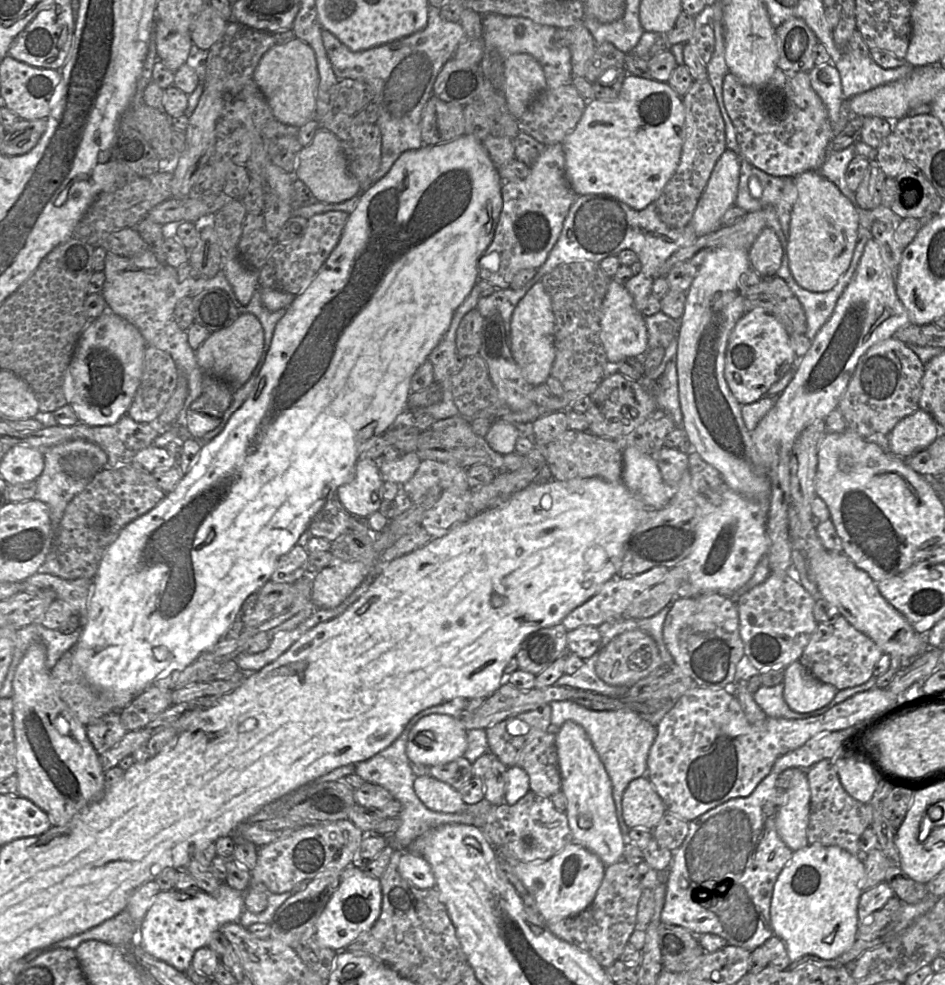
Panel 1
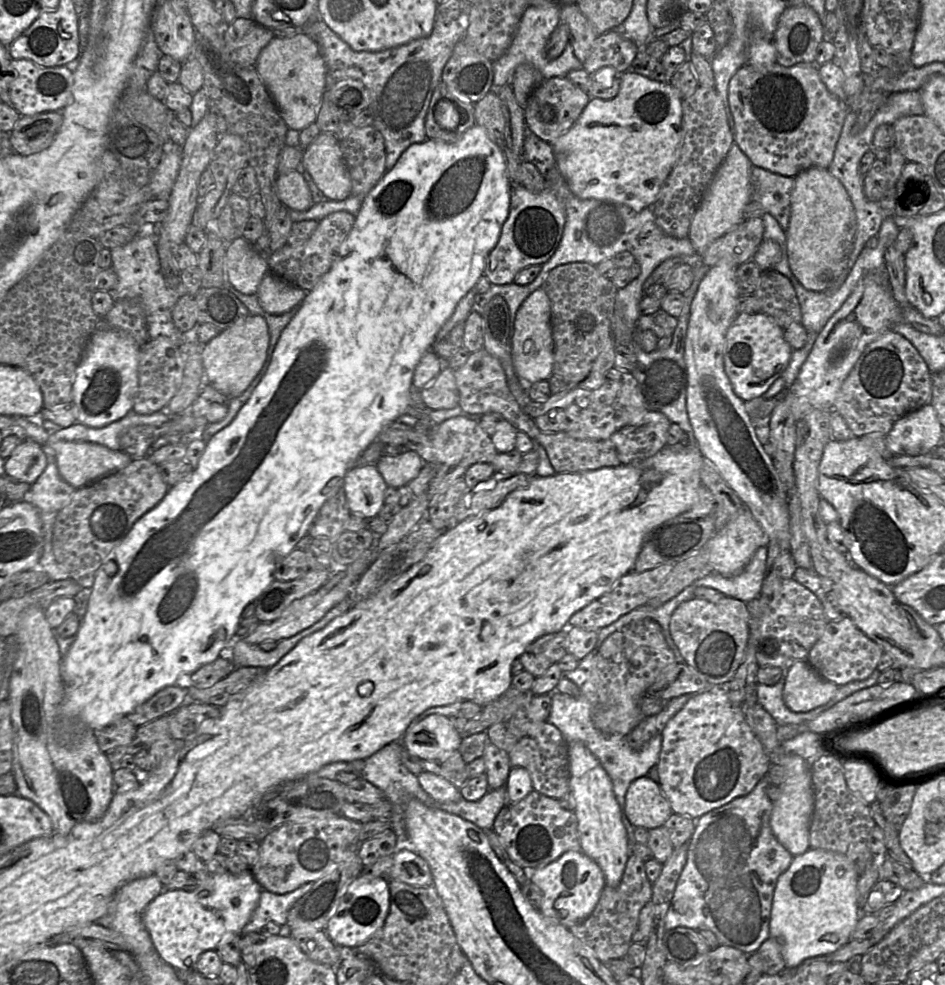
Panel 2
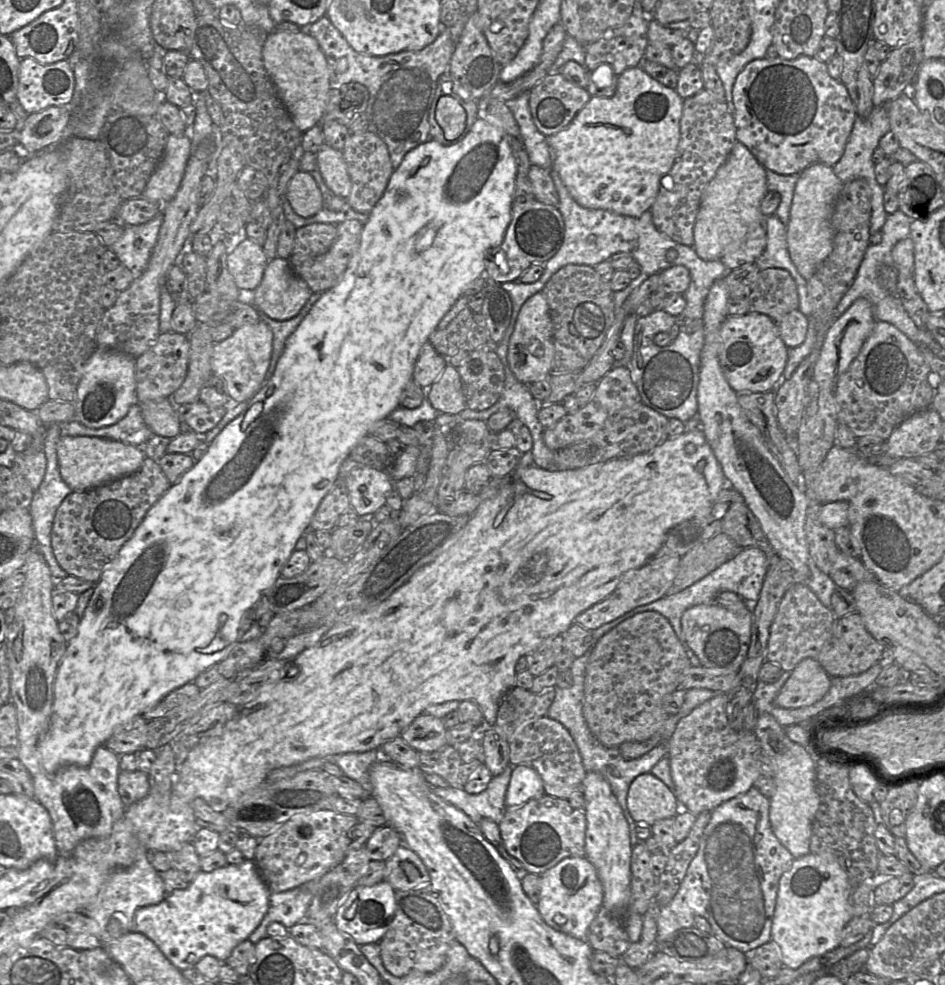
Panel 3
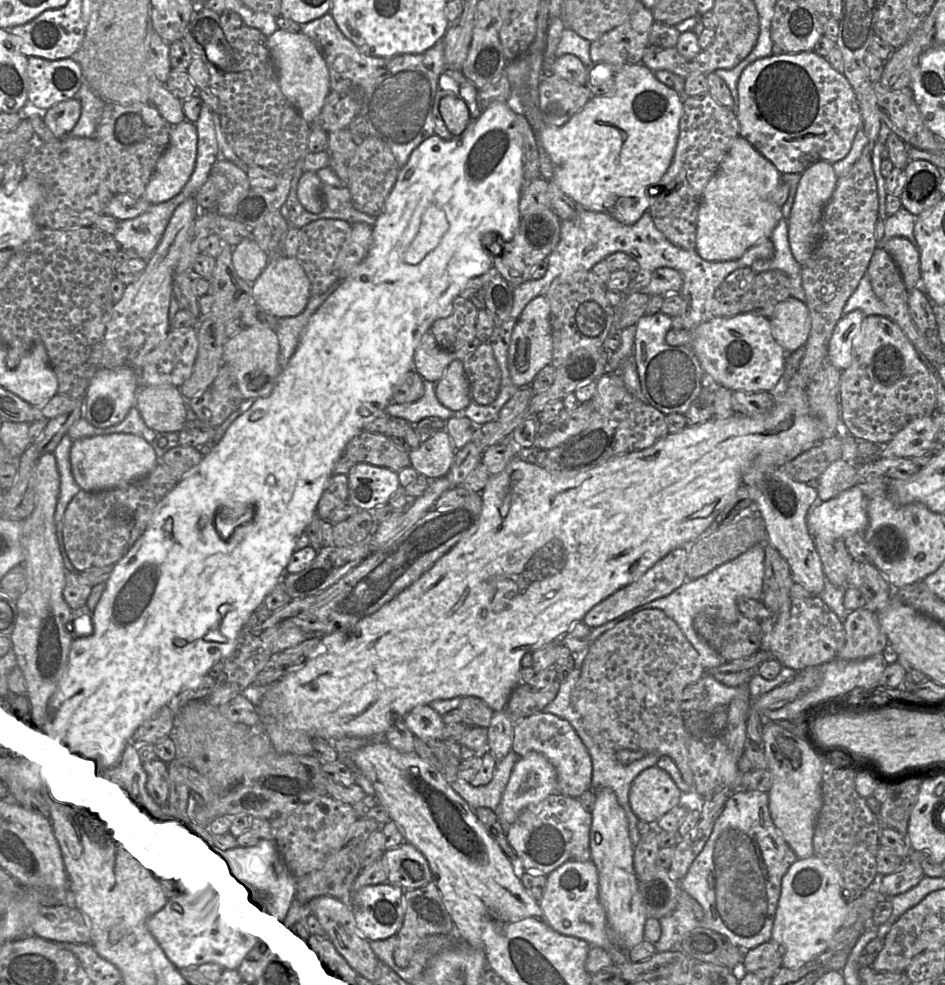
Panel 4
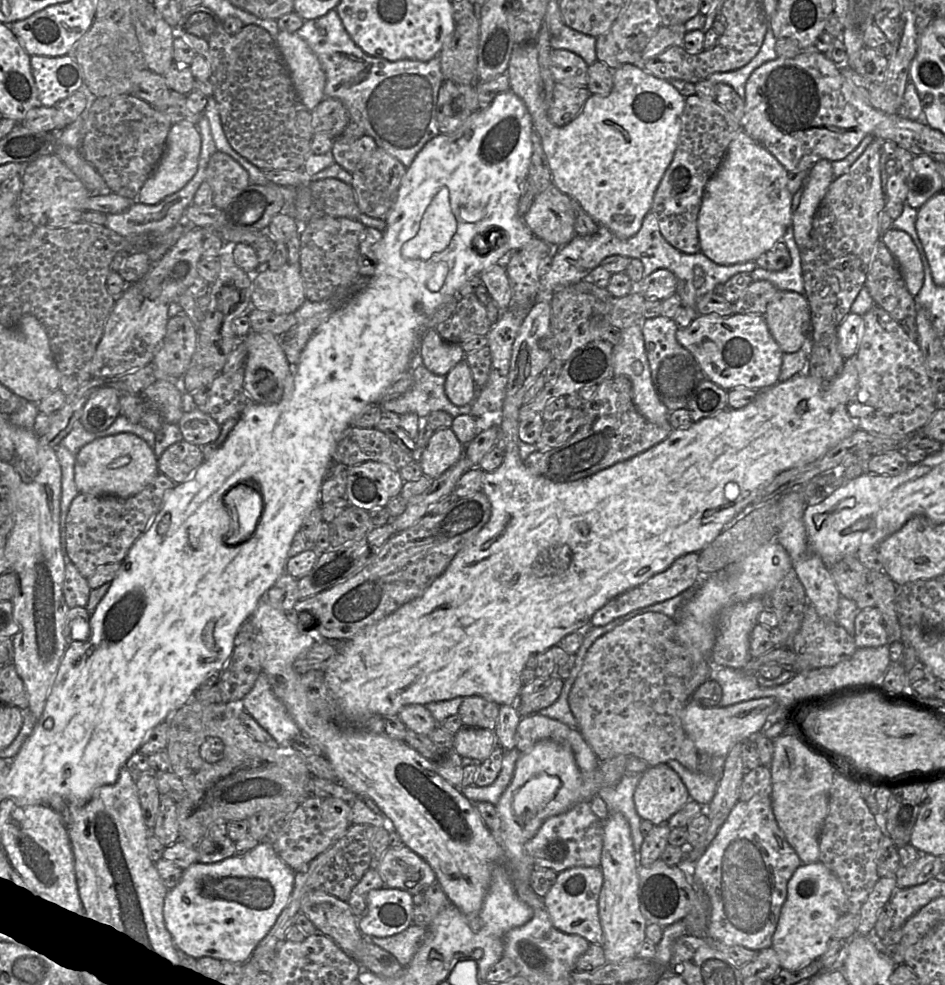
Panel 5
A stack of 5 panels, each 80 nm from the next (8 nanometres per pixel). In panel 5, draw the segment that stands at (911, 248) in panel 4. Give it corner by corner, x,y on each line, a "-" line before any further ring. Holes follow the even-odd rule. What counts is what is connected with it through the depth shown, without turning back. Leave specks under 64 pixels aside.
891,228
881,240
897,260
908,291
916,297
924,282
924,268
912,238
904,231

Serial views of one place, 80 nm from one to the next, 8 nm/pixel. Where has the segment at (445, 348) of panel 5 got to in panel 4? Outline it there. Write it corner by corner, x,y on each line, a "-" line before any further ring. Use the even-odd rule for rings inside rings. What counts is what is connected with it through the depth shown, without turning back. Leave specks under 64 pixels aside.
431,331
421,338
414,354
414,370
423,380
439,381
449,364
455,360
454,352
442,349

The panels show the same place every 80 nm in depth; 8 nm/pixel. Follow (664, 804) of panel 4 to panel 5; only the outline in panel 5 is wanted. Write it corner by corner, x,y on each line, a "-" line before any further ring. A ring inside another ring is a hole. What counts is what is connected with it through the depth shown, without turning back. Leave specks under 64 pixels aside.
666,763
648,767
633,796
640,818
650,821
654,826
667,823
689,799
685,784

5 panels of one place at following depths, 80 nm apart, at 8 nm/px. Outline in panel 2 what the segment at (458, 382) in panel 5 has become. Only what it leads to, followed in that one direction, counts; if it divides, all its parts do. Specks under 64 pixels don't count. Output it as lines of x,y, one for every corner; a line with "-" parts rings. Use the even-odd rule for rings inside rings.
448,365
425,388
421,390
424,404
433,410
452,409
459,405
459,393
454,370

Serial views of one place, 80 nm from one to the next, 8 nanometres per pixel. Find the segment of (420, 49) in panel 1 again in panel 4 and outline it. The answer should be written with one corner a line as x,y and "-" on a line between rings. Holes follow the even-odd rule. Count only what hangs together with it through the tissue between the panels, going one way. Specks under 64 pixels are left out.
330,12
301,24
301,32
315,43
323,56
329,69
331,90
344,92
351,86
362,88
364,102
359,115
367,123
368,135
385,142
402,168
413,150
435,135
433,105
440,76
446,70
443,38
422,53
377,57
362,52
349,40

